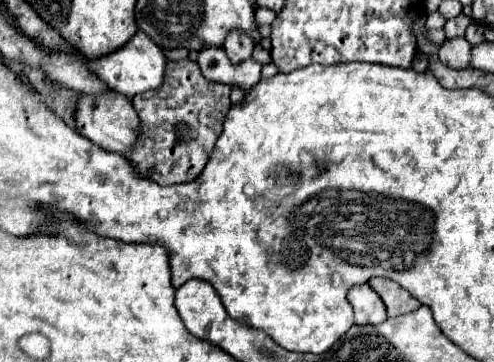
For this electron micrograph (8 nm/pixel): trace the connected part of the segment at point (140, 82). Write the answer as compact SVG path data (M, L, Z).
M136 31L136 35L126 45L116 49L114 53L108 53L108 55L96 57L96 59L88 59L82 55L80 59L84 59L84 63L88 63L88 67L92 67L92 71L96 71L96 75L100 75L100 79L104 79L104 83L108 83L108 87L112 87L114 91L118 91L126 97L134 97L138 93L150 91L150 89L158 89L162 83L164 67L166 67L166 57L164 57L162 49L156 43L152 43L152 39L148 39L148 35L144 35L144 31Z

